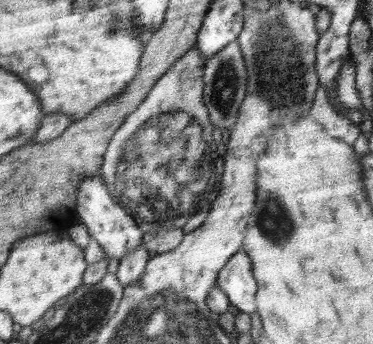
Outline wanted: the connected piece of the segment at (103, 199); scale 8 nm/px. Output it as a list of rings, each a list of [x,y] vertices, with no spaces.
[[[100,169],[96,172],[96,176],[84,180],[83,184],[80,184],[76,196],[78,196],[76,204],[78,204],[79,219],[87,226],[89,236],[100,244],[108,261],[114,258],[120,262],[128,252],[136,250],[140,244],[143,244],[142,230],[132,220],[132,216],[128,216],[128,213],[124,212],[124,208],[120,208],[120,205],[112,200],[106,184],[100,178]]]

